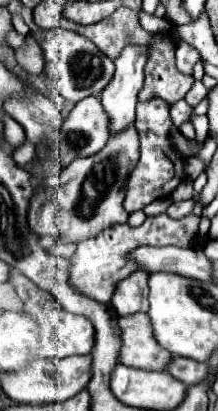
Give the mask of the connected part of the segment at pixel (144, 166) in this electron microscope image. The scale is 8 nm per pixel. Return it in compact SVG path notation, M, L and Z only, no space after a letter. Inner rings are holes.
M161 99L137 103L135 129L137 129L139 141L141 141L141 157L139 157L139 163L135 165L135 169L131 171L129 179L127 179L127 193L125 193L125 201L123 201L123 207L127 213L143 209L145 205L169 195L183 179L183 177L177 177L175 165L167 157L171 153L171 145L169 145L167 136L169 136L170 128L173 125L170 108L171 106Z

